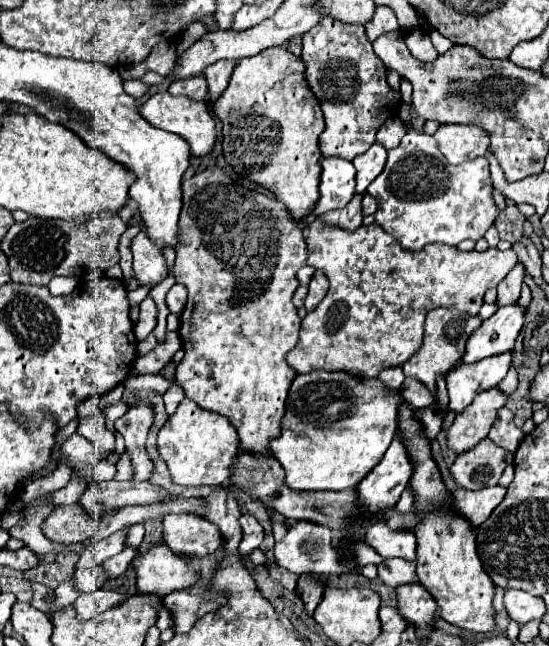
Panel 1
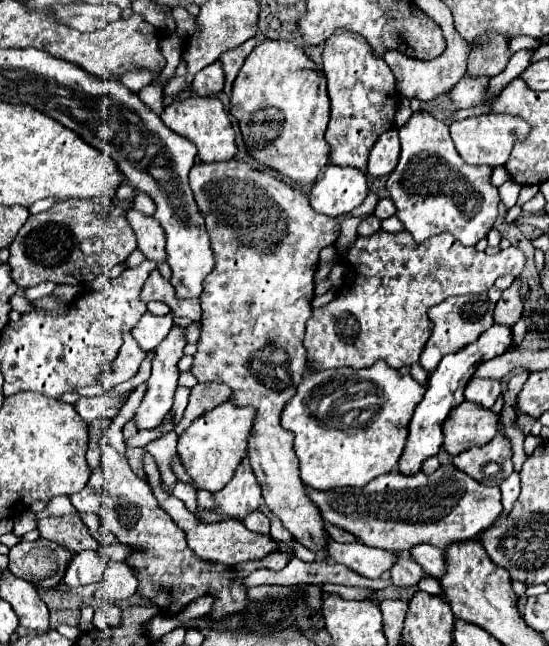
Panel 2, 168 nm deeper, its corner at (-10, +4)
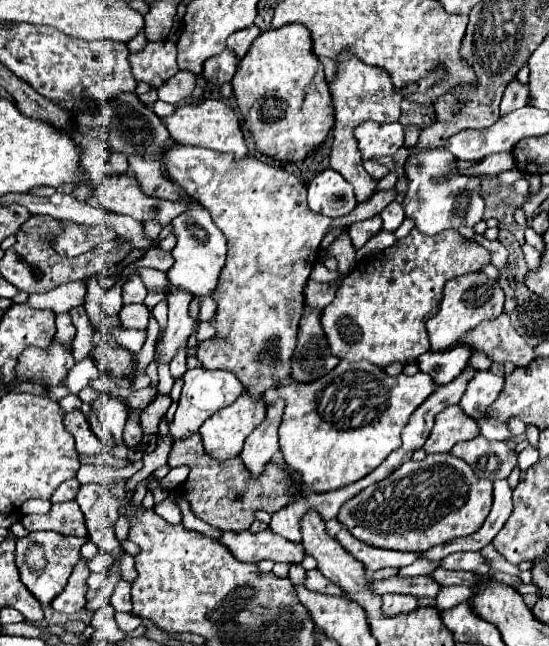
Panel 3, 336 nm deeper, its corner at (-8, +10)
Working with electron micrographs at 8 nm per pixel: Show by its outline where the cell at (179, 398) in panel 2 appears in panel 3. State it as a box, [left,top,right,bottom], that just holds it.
[171,348,185,380]

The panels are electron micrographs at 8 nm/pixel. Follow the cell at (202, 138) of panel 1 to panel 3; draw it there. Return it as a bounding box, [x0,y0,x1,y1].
[163,98,249,158]

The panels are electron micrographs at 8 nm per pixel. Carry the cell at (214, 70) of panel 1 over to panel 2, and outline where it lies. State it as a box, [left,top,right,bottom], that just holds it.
[221,38,257,94]

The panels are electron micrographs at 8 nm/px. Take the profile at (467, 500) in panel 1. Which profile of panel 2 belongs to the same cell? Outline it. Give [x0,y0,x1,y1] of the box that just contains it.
[307,464,501,552]

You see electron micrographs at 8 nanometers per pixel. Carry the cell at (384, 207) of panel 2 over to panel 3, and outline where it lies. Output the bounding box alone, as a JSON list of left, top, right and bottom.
[381,200,405,232]

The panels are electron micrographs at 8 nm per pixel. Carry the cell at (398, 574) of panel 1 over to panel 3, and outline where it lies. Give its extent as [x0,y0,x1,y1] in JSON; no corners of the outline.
[435,586,473,610]

